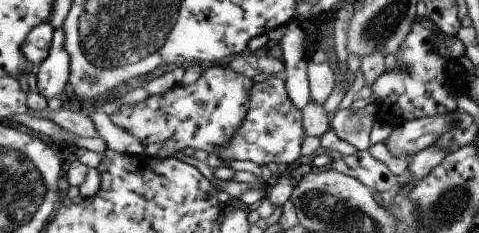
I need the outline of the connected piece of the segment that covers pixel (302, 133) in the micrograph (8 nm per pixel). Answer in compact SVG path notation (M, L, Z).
M269 76L251 88L249 116L235 136L217 148L216 154L223 163L227 163L227 160L232 164L237 160L247 160L259 166L293 164L301 156L301 144L307 136L303 116L303 112L291 100L286 81Z

